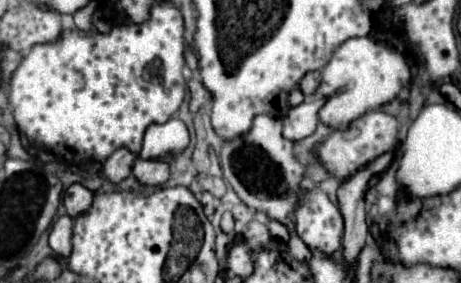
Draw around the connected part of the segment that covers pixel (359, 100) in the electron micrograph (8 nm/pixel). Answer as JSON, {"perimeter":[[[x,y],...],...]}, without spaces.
{"perimeter":[[[350,37],[350,41],[344,41],[334,51],[334,57],[322,69],[322,81],[316,89],[316,95],[326,99],[320,109],[320,123],[330,129],[340,129],[366,111],[380,109],[396,99],[400,91],[408,87],[410,79],[412,71],[404,53],[378,43],[374,37]]]}

